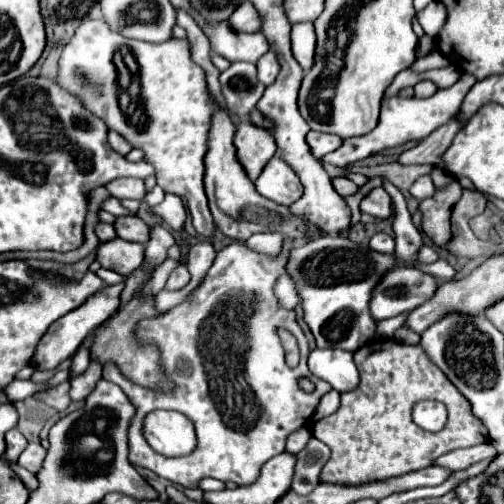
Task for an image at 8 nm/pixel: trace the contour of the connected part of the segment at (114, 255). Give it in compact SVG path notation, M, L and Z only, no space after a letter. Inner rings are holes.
M113 238L113 240L107 240L107 242L99 244L95 258L103 268L109 268L109 270L115 270L115 272L127 276L137 266L141 266L143 250L145 250L143 244Z

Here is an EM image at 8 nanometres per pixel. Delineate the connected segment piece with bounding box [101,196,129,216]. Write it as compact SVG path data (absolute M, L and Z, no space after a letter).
M113 196L105 198L103 204L101 204L101 208L107 210L107 212L111 212L111 214L115 214L115 216L125 216L125 214L129 214L129 212L121 206L121 202L119 202L117 198L113 198Z

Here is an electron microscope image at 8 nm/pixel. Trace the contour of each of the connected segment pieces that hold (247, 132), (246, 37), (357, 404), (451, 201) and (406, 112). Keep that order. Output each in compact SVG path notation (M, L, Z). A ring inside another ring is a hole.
M239 122L235 130L235 148L247 176L255 180L259 170L263 170L275 154L275 140L269 130L263 130L251 122Z
M221 22L213 28L205 30L211 50L219 56L227 58L229 62L251 62L255 64L263 54L269 52L269 44L261 32L253 34L239 34L231 30L227 22Z
M377 338L365 346L361 346L357 352L357 370L359 370L359 386L351 392L341 394L341 406L331 416L319 420L313 424L311 432L317 440L325 442L331 448L331 458L323 466L321 480L323 482L337 482L337 484L363 484L373 478L391 478L405 472L427 468L435 462L435 458L463 448L487 442L487 430L483 430L483 424L475 418L471 418L471 410L463 396L455 392L455 386L443 376L443 372L427 358L421 346L409 346L403 342L397 342L393 338ZM421 400L437 400L445 404L447 408L447 422L445 428L439 432L427 432L419 428L411 420L411 410Z
M453 180L447 186L439 188L431 198L419 202L419 208L423 210L423 232L439 249L443 249L451 239L449 230L451 206L455 206L455 202L461 198L461 192L463 192L461 184Z
M465 72L453 86L437 90L429 98L401 98L401 96L395 96L395 98L385 100L385 104L383 104L385 110L381 110L381 120L369 134L343 140L343 146L339 150L329 152L327 156L323 156L321 162L343 168L343 166L347 166L351 162L357 162L357 160L363 160L367 156L373 156L373 154L377 154L383 148L401 146L401 144L405 144L409 140L419 142L421 138L431 134L437 126L443 126L443 122L447 122L447 118L453 118L459 112L461 102L467 96L467 92L471 90L473 84L475 84L475 76Z

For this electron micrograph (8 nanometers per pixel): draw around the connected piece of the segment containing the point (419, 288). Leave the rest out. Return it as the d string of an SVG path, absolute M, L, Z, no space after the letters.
M395 266L385 274L383 280L377 282L371 294L371 316L373 320L381 322L405 310L415 310L435 294L437 286L439 284L429 274L423 274L415 268Z

